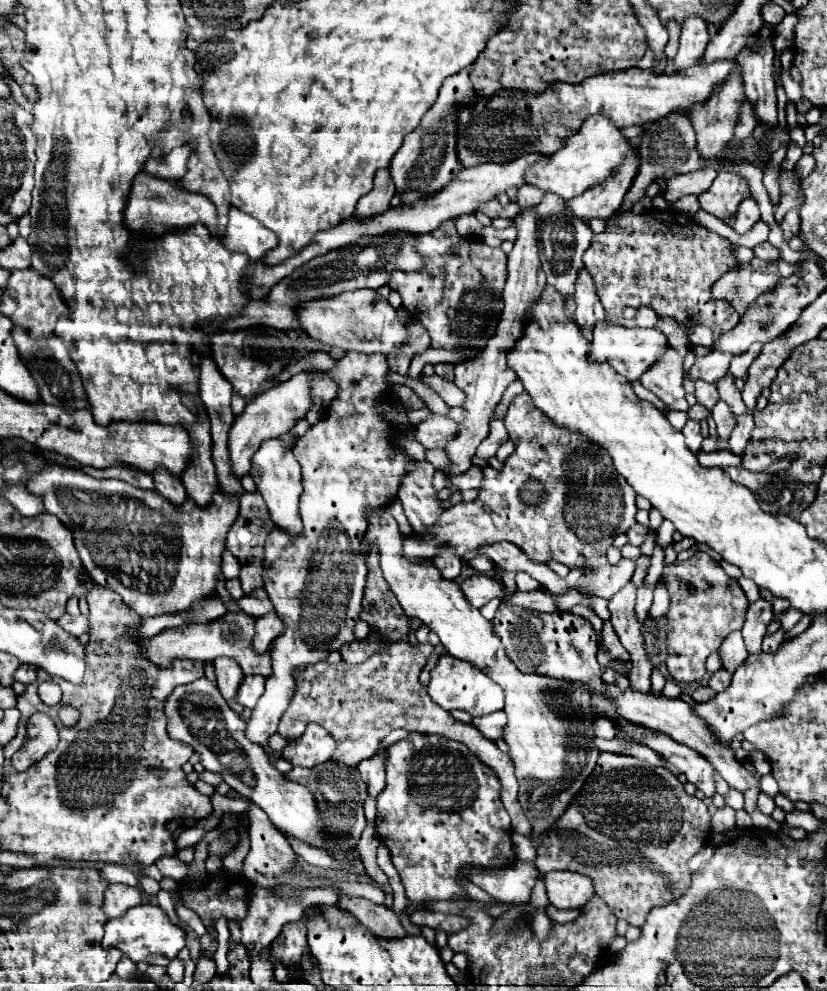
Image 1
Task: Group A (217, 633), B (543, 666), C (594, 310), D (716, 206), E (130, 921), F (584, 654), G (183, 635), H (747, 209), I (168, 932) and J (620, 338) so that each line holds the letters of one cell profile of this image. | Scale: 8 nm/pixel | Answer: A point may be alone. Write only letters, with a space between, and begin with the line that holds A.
A G
B F
C
D
E I
H
J

